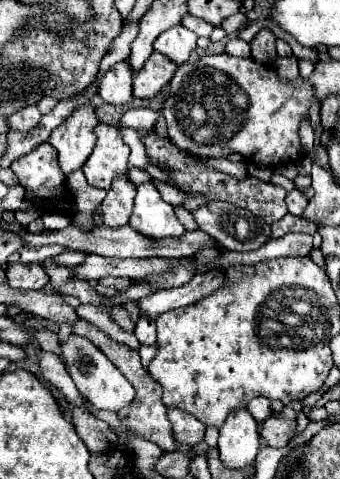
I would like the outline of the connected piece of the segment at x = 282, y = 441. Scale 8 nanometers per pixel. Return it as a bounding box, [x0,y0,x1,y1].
[260,403,302,447]

